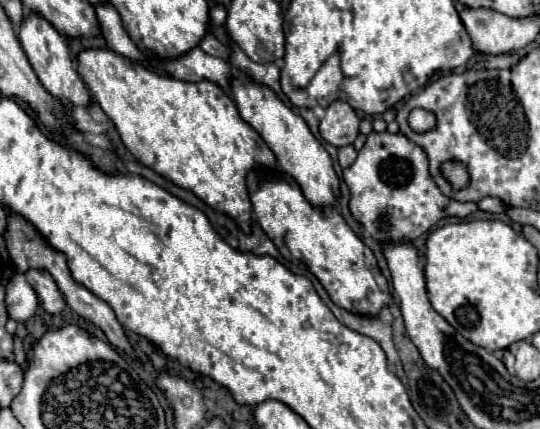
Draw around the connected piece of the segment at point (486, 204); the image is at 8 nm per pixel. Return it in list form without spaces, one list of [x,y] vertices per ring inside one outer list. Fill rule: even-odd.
[[[482,198],[478,202],[478,208],[484,212],[492,212],[492,214],[500,214],[506,210],[504,202],[500,202],[500,198]]]

